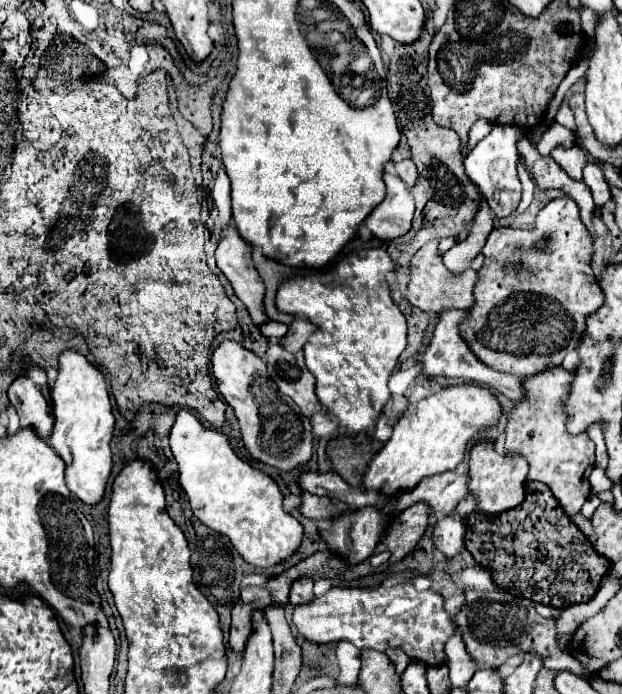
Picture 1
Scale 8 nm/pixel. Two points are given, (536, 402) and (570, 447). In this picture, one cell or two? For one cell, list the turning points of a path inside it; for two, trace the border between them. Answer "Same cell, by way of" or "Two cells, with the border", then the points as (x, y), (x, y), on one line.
Same cell, by way of (553, 424)

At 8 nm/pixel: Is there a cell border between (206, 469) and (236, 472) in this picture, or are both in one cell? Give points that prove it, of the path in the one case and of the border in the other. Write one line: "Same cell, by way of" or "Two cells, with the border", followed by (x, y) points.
Same cell, by way of (221, 469)

